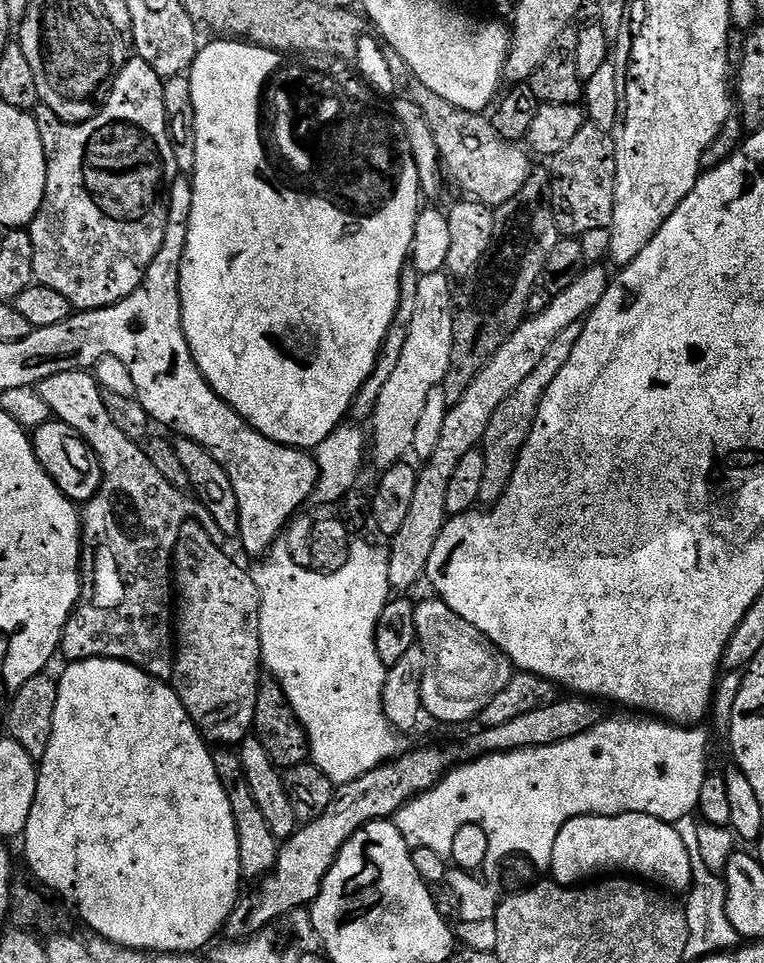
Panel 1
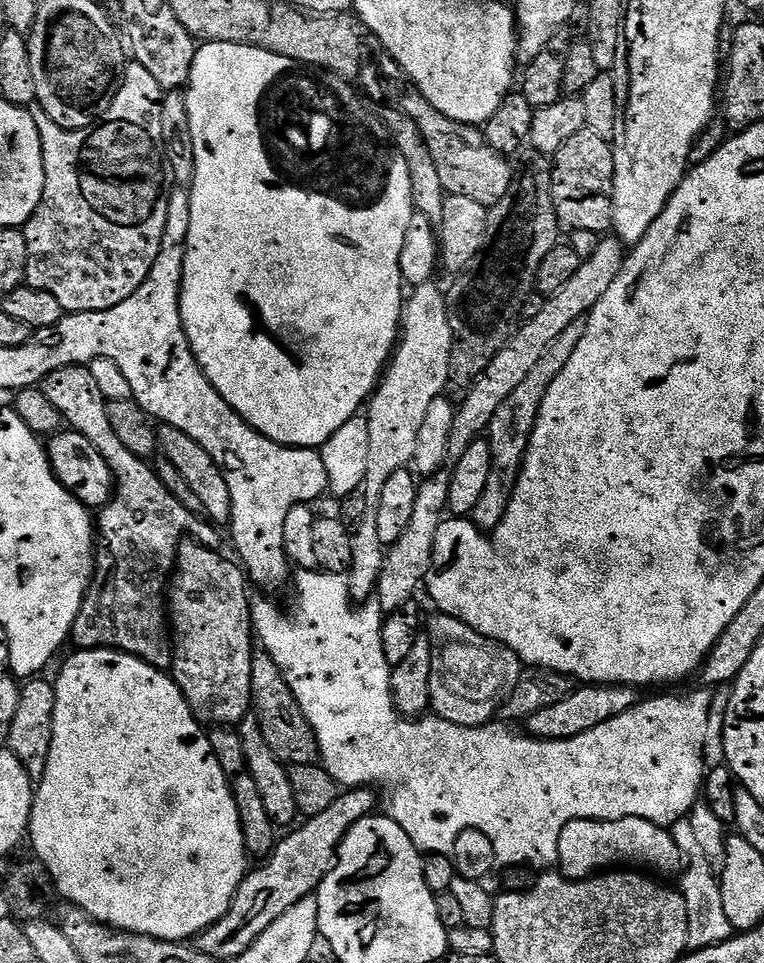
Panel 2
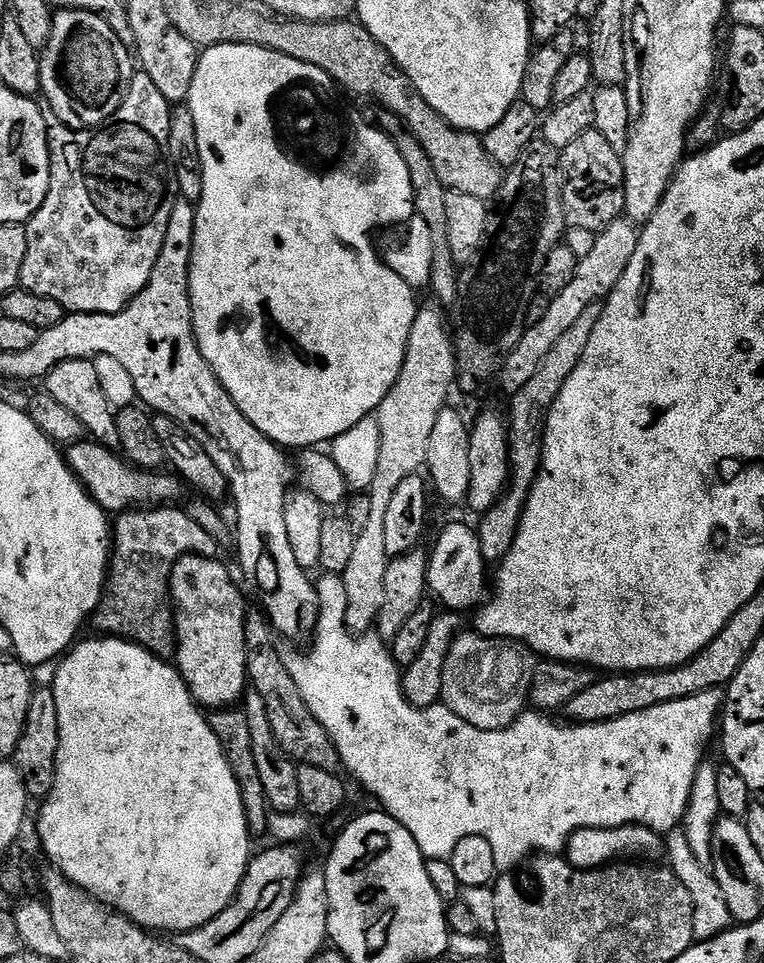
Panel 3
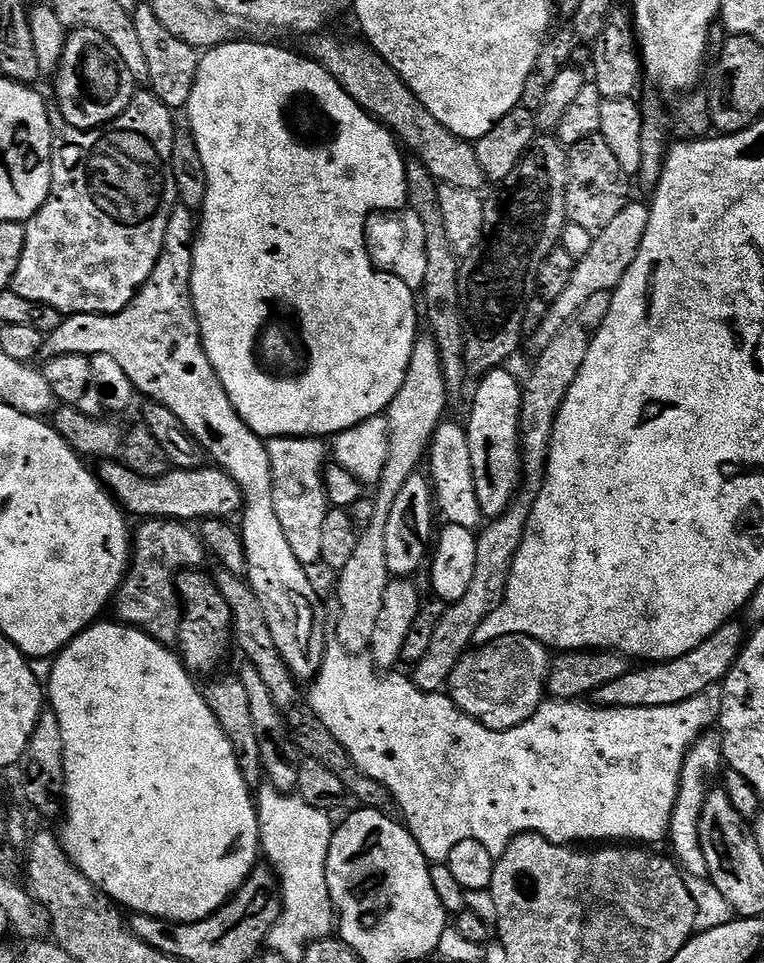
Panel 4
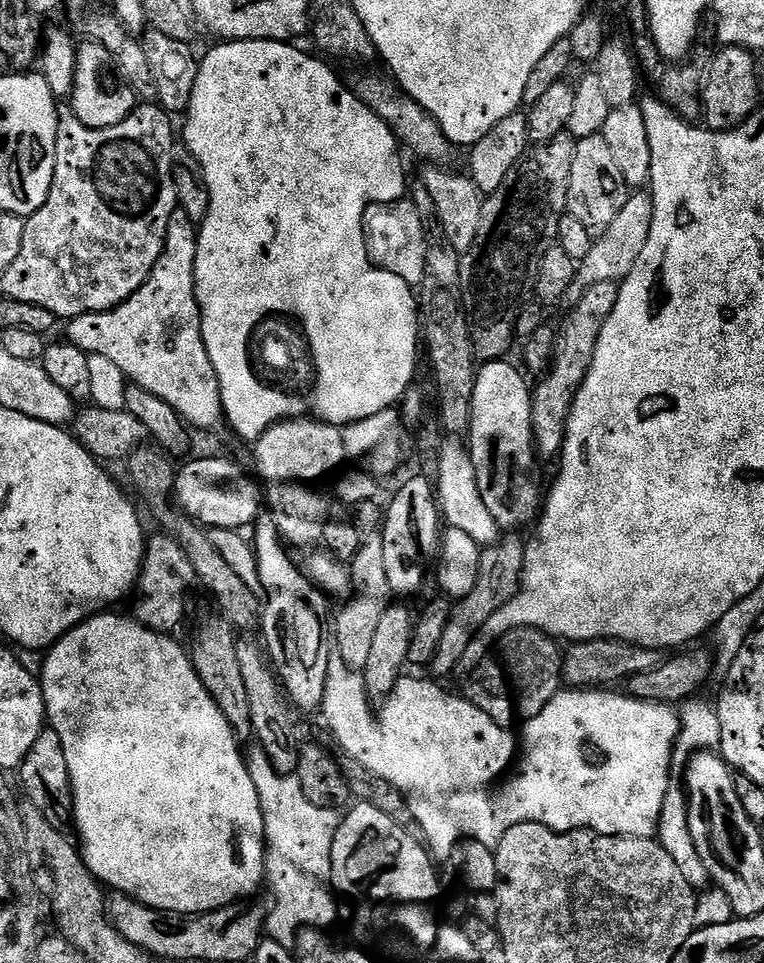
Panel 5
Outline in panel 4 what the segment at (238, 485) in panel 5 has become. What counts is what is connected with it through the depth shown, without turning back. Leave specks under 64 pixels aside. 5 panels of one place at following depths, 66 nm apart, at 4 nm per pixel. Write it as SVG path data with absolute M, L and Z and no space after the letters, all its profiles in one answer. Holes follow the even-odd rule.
M119 459L105 460L99 465L98 479L129 517L199 522L213 518L232 518L232 515L235 512L237 515L242 508L240 487L229 472L215 466L169 470L156 480L147 480L134 474L134 470L130 470L128 465Z

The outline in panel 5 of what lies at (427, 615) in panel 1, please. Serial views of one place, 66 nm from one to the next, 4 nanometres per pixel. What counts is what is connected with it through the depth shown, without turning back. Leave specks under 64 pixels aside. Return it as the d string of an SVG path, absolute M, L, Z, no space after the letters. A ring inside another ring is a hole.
M536 628L507 632L484 661L471 669L466 699L501 726L533 720L562 688L562 652L556 647L553 637Z

